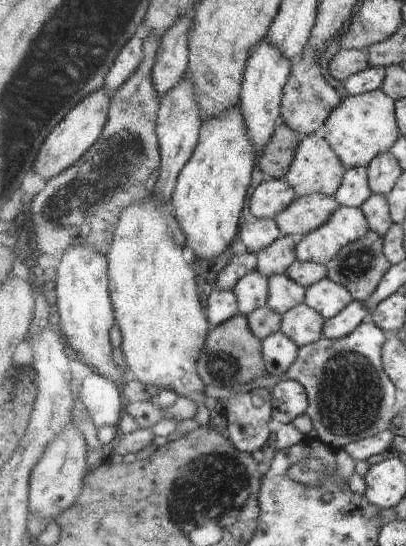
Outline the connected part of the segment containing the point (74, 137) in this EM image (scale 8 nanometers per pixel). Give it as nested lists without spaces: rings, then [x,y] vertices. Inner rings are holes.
[[[104,86],[103,89],[83,99],[61,124],[50,134],[36,160],[36,172],[47,182],[78,163],[99,142],[110,122],[110,110],[113,95]]]

